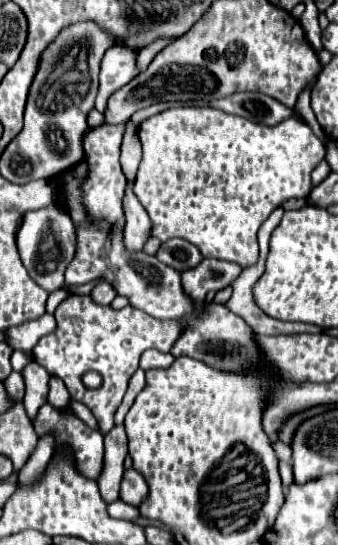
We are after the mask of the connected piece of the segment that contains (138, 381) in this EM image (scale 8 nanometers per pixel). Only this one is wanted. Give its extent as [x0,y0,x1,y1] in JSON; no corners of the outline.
[115,370,145,425]

